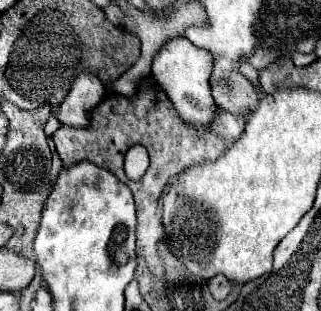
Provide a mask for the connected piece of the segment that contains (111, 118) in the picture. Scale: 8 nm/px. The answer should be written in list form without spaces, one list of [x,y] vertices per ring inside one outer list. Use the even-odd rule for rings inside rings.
[[[144,80],[142,90],[136,90],[136,94],[132,98],[112,94],[106,100],[102,100],[100,106],[96,106],[96,110],[92,112],[92,126],[88,126],[86,130],[72,130],[72,128],[60,126],[54,132],[52,140],[56,144],[56,152],[58,152],[64,168],[68,168],[80,160],[88,160],[100,168],[114,170],[114,176],[132,190],[134,200],[136,200],[136,216],[138,216],[136,254],[144,260],[152,280],[158,280],[158,278],[164,280],[164,264],[162,264],[158,250],[160,250],[162,240],[166,238],[166,232],[156,214],[158,198],[160,198],[164,186],[168,184],[170,176],[176,176],[176,174],[184,172],[186,168],[192,168],[192,166],[204,164],[204,162],[214,162],[214,158],[220,158],[220,154],[224,154],[226,146],[232,146],[232,140],[236,140],[242,134],[242,130],[244,130],[244,122],[222,110],[216,110],[216,116],[214,116],[214,122],[210,124],[210,128],[198,130],[198,128],[188,126],[176,114],[170,100],[160,90],[160,86],[152,80]],[[136,144],[140,144],[148,150],[150,168],[146,170],[142,180],[132,182],[124,174],[122,160],[124,160],[126,150]]]

